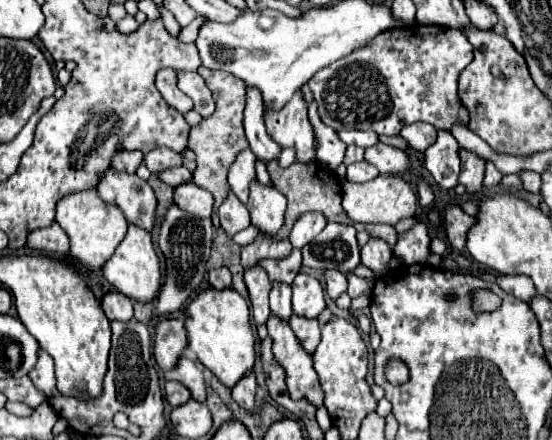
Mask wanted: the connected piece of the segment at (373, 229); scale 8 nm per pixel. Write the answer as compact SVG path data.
M270 160L266 162L266 168L268 168L268 174L270 174L270 180L272 184L288 198L288 208L286 208L286 216L284 216L284 224L278 232L280 238L288 238L290 234L290 228L292 224L298 220L300 214L308 212L308 210L320 210L326 214L328 222L342 222L342 224L350 224L354 226L356 230L366 230L370 236L376 236L376 238L382 238L386 240L390 246L394 246L394 240L398 238L396 230L388 224L362 224L362 222L354 222L350 220L350 216L346 214L346 210L342 208L340 200L342 200L342 194L340 194L340 182L338 182L338 176L330 170L330 168L324 168L322 164L318 166L316 162L308 162L308 164L292 164L288 168L280 168L278 160Z

